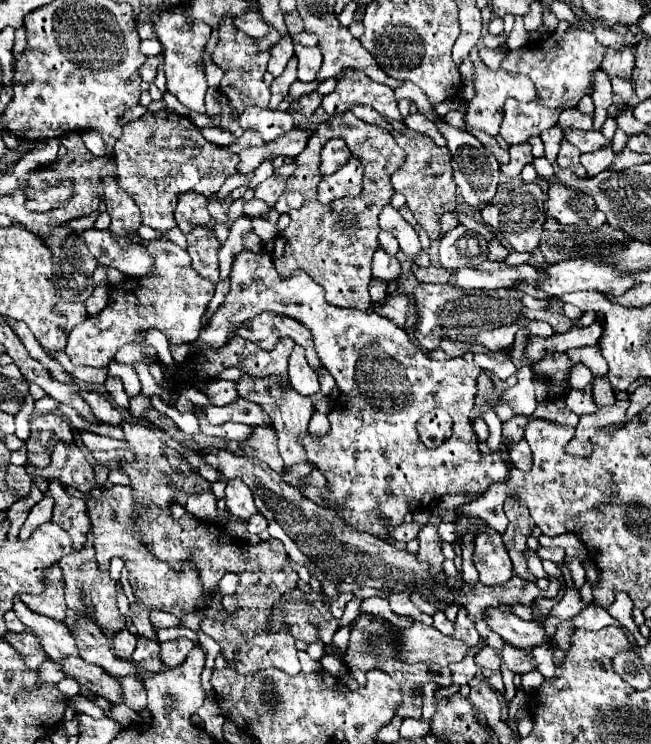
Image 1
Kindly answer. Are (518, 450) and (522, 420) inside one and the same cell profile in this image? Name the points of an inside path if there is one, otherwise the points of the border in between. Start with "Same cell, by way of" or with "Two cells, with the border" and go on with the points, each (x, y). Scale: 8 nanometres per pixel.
Two cells, with the border (511, 465), (512, 461), (507, 453), (506, 444), (512, 440), (524, 438)

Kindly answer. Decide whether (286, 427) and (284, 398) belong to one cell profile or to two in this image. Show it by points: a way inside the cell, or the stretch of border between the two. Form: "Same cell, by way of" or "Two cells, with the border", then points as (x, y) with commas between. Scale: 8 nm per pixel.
Same cell, by way of (288, 426)

